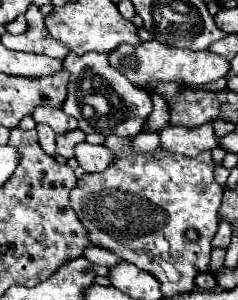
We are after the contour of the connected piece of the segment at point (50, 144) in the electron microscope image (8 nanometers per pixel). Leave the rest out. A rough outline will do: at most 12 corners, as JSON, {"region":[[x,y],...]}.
{"region":[[36,124],[38,140],[48,156],[56,156],[56,132]]}

